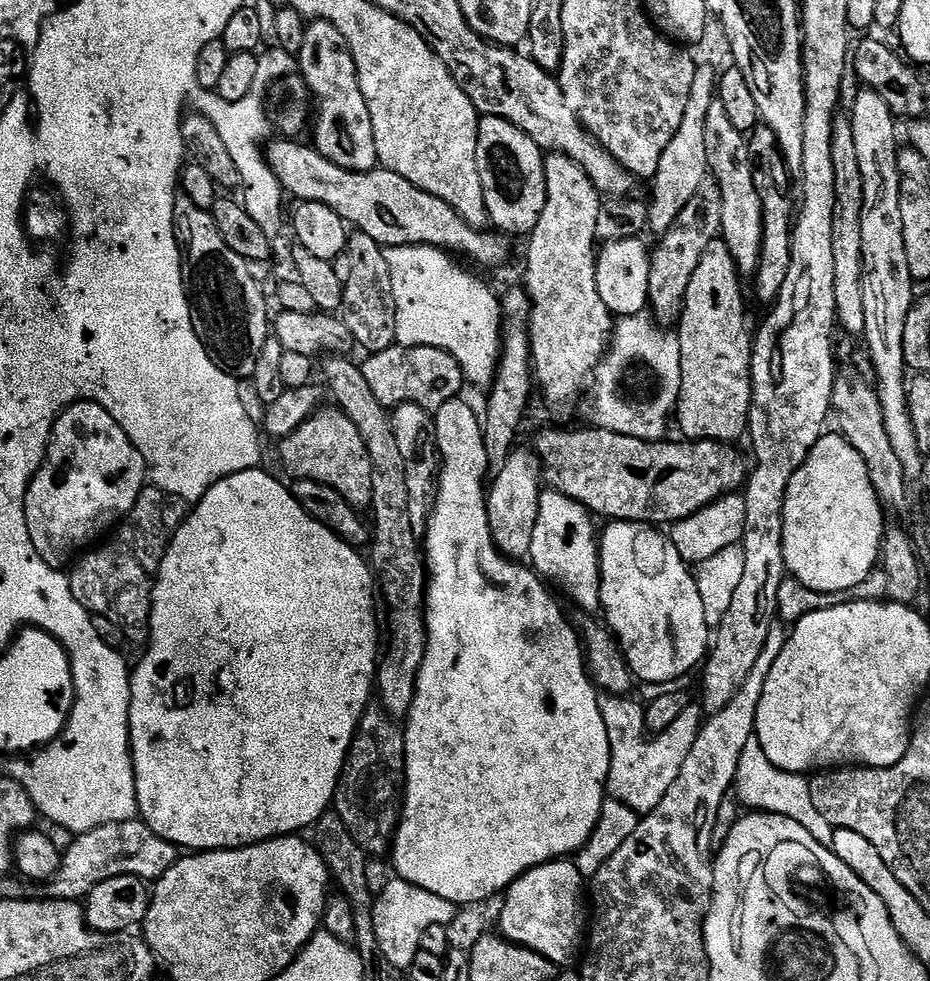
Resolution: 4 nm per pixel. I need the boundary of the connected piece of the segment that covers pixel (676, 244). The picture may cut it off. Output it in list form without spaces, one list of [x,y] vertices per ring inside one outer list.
[[[709,178],[694,190],[694,198],[682,206],[682,214],[674,222],[670,230],[664,232],[660,242],[652,252],[652,269],[646,272],[646,288],[648,284],[648,300],[652,303],[651,315],[657,324],[672,326],[684,313],[684,299],[690,290],[690,280],[702,262],[702,254],[710,250],[716,240],[721,239],[722,230],[722,190],[715,180]]]

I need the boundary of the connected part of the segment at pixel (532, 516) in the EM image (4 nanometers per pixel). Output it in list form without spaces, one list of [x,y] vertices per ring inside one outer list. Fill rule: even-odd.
[[[515,449],[510,458],[503,461],[503,468],[496,476],[494,484],[487,491],[487,516],[496,547],[509,559],[517,562],[529,557],[533,542],[534,527],[538,520],[538,506],[542,491],[542,469],[540,459],[531,450]]]

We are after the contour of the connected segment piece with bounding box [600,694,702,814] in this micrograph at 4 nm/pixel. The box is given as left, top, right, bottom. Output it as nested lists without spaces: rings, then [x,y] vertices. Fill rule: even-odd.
[[[600,696],[602,722],[606,722],[606,734],[610,738],[608,792],[618,802],[630,806],[630,810],[647,814],[656,809],[658,802],[666,798],[666,790],[674,786],[674,778],[678,778],[678,770],[682,770],[682,762],[686,762],[686,754],[690,754],[690,746],[694,746],[700,732],[702,708],[699,703],[692,702],[669,729],[644,740],[643,727],[628,724],[624,728],[624,703],[621,696]]]

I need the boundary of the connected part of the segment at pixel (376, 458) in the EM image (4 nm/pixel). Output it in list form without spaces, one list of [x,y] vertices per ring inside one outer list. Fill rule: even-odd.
[[[329,355],[328,360],[324,364],[324,380],[323,383],[326,385],[326,392],[329,397],[332,396],[334,399],[335,407],[339,408],[341,412],[346,414],[346,418],[350,418],[350,422],[354,422],[354,426],[358,426],[358,434],[362,434],[362,442],[366,442],[366,450],[370,454],[370,466],[372,467],[372,477],[374,478],[374,494],[372,495],[372,506],[370,509],[370,520],[374,527],[371,529],[371,544],[372,556],[370,555],[370,567],[373,573],[378,574],[378,588],[382,593],[382,600],[388,603],[388,620],[392,623],[392,645],[388,648],[388,653],[383,653],[382,659],[379,661],[376,669],[376,683],[374,685],[375,691],[378,693],[378,704],[379,707],[383,708],[389,716],[393,718],[404,718],[407,717],[410,706],[414,702],[414,694],[416,693],[416,683],[418,682],[418,674],[420,673],[420,667],[422,666],[422,658],[426,654],[426,646],[428,645],[428,627],[424,621],[424,609],[426,607],[426,556],[422,551],[422,540],[418,537],[418,530],[414,526],[414,522],[410,522],[410,490],[406,490],[406,462],[402,458],[402,453],[398,447],[398,438],[394,438],[394,426],[392,425],[392,417],[389,409],[382,406],[382,402],[378,402],[378,398],[374,398],[374,393],[371,392],[370,386],[366,382],[366,374],[364,373],[363,367],[359,363],[355,364],[354,359],[349,358],[347,355]]]

